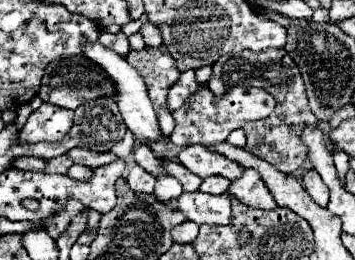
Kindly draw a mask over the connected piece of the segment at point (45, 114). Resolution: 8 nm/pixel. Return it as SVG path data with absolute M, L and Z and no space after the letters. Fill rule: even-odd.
M42 103L26 121L20 131L22 143L38 143L38 141L60 141L72 127L74 111L54 107L50 103Z

